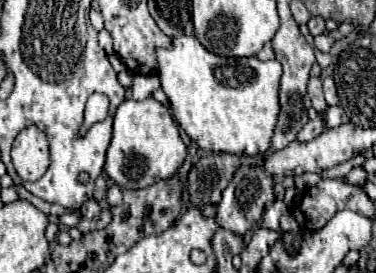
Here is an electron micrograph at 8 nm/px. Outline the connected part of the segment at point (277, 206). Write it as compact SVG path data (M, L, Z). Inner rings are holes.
M274 200L274 204L270 204L270 206L266 208L264 216L262 216L262 226L264 226L264 228L274 228L274 230L280 230L278 220L280 220L280 216L284 214L284 210L286 210L284 200Z

